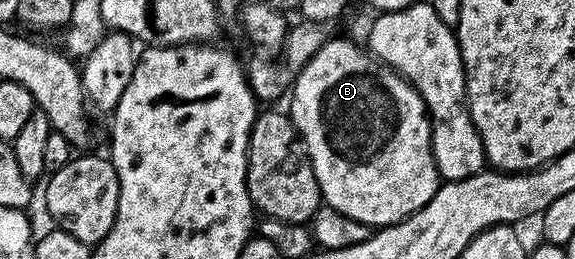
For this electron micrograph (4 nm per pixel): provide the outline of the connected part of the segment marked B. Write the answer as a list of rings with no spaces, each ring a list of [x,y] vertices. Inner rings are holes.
[[[326,39],[325,45],[303,65],[291,85],[291,97],[293,96],[291,119],[294,128],[297,129],[297,135],[301,137],[305,145],[305,151],[309,154],[309,161],[315,170],[322,201],[328,207],[339,210],[339,214],[347,214],[347,218],[355,218],[355,222],[363,222],[380,230],[387,224],[398,224],[400,220],[406,220],[412,212],[422,208],[436,194],[439,177],[437,163],[433,157],[433,130],[421,93],[413,89],[413,85],[403,79],[398,72],[394,72],[393,69],[381,63],[376,56],[366,51],[362,45],[361,48],[349,40]]]

